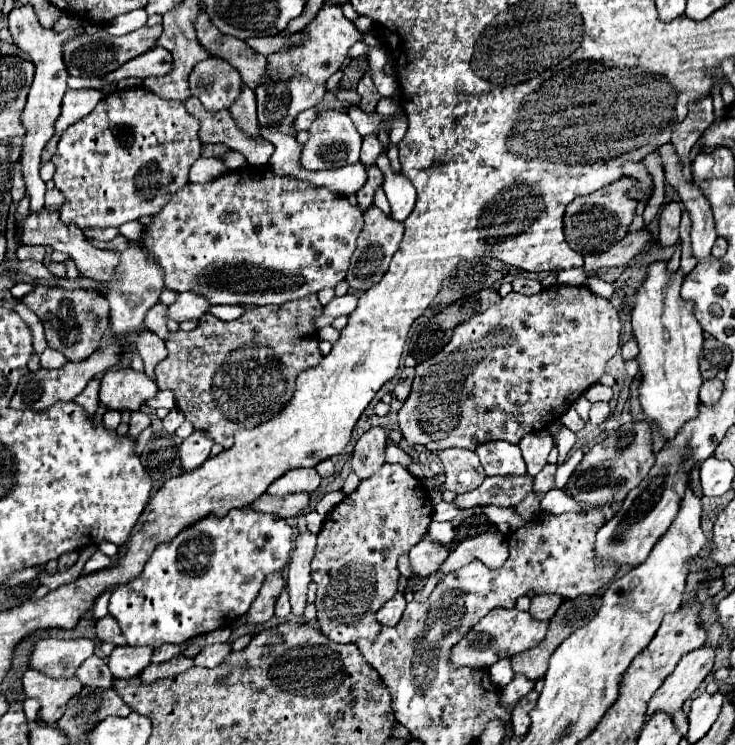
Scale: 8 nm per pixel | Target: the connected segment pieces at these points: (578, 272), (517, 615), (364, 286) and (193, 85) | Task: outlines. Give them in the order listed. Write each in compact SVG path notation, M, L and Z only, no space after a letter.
M571 268L557 274L557 283L563 286L580 286L585 284L587 276L589 274L583 268Z
M493 608L487 616L483 616L467 634L465 638L453 646L449 662L453 666L469 666L475 670L485 670L493 666L493 662L501 658L511 658L515 654L521 654L533 646L537 646L547 632L547 622L537 622L529 616L529 612L521 612L517 608Z
M373 204L371 208L365 210L365 226L357 238L357 248L351 256L351 264L349 264L349 270L347 270L347 282L353 290L369 290L373 284L377 284L389 262L391 262L391 256L397 252L399 248L399 242L401 242L401 236L403 236L403 224L401 222L395 222L393 218L385 218L385 214L381 214L381 210L377 210L377 206Z
M207 58L189 74L189 90L201 100L205 110L219 112L231 108L241 94L241 74L227 60Z

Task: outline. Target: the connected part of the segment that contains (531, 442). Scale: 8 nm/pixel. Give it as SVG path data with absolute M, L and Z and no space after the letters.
M539 430L537 434L527 434L519 442L519 448L521 448L523 460L527 464L527 474L535 476L547 464L547 454L553 448L551 434L547 430Z

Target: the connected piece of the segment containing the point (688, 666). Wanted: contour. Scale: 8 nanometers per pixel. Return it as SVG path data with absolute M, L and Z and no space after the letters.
M701 646L685 654L675 666L675 670L665 678L655 696L649 700L645 722L657 712L675 714L677 710L681 710L683 702L697 690L701 680L711 672L713 660L715 654L709 646Z

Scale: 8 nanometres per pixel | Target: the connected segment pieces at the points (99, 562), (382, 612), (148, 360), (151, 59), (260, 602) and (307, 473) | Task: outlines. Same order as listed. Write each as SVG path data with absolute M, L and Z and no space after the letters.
M95 552L89 560L87 560L87 564L83 566L83 574L93 574L93 572L97 572L97 570L105 570L105 568L109 568L113 564L113 560L109 558L109 556L105 556L105 554L101 554L101 552Z
M397 592L391 600L387 600L381 608L379 608L379 612L377 612L377 622L381 622L383 626L395 626L397 622L399 622L399 618L401 618L401 614L403 614L403 610L405 610L405 598L403 598L403 594L401 592Z
M141 330L135 338L135 350L139 352L139 356L145 364L145 374L149 378L153 378L153 370L155 370L157 362L161 362L167 354L165 342L157 334L153 334L149 330Z
M151 48L149 52L125 62L115 72L107 74L109 82L117 82L121 78L147 78L147 76L165 76L173 70L173 54L165 48Z
M273 574L273 578L265 580L265 586L261 588L257 600L247 612L247 624L249 626L263 626L273 618L273 608L277 602L277 596L281 594L285 586L285 580L281 574Z
M293 468L279 476L269 488L269 494L293 494L293 492L315 492L321 484L321 476L315 472L315 468Z

